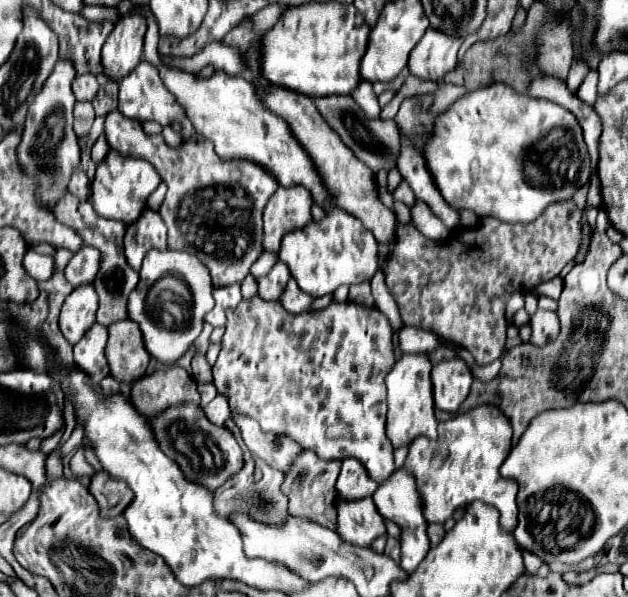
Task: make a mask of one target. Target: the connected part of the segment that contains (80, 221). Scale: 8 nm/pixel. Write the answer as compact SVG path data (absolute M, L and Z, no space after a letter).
M66 193L58 201L58 205L54 207L54 217L62 225L72 227L82 237L84 245L96 247L100 251L100 255L102 255L100 269L98 269L98 275L94 279L94 287L96 287L96 293L100 297L100 307L98 307L96 321L108 327L110 321L118 321L118 319L128 317L126 303L128 303L130 291L138 285L138 273L128 265L128 261L124 257L124 249L122 249L122 235L124 235L126 225L122 221L114 221L114 219L106 219L106 217L96 215L88 201L78 201L70 193Z

